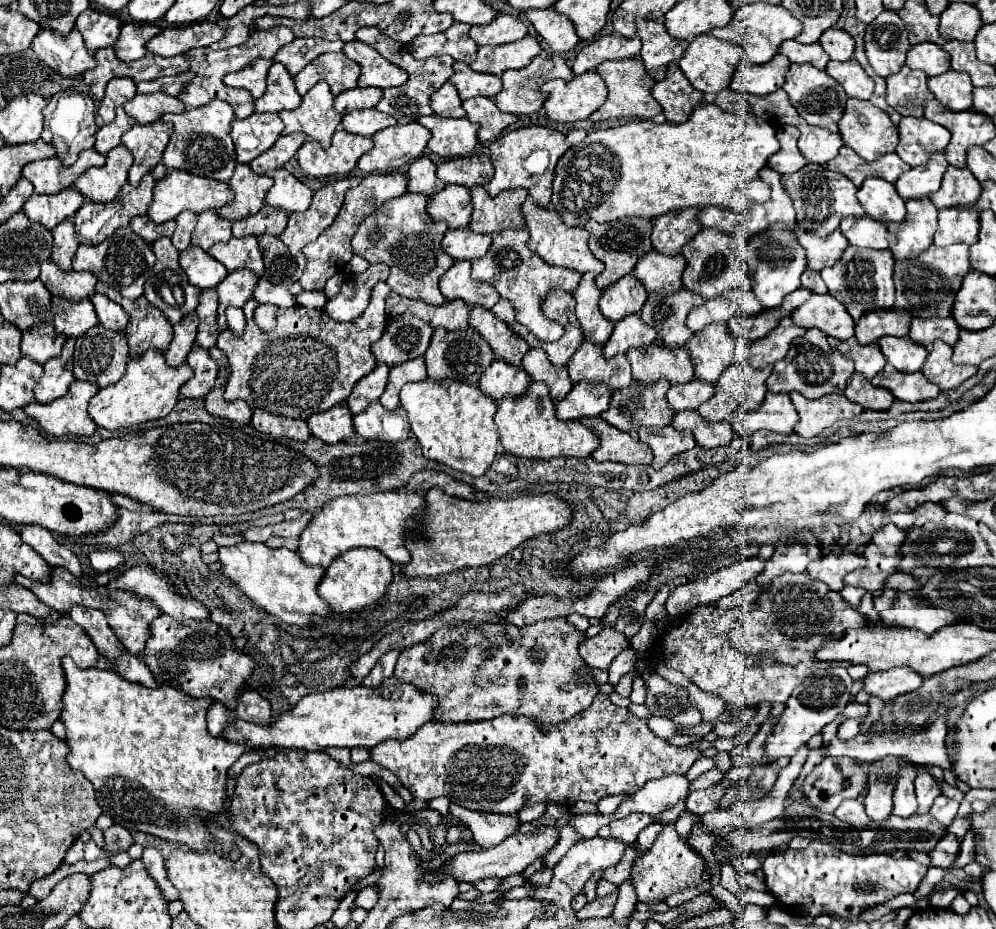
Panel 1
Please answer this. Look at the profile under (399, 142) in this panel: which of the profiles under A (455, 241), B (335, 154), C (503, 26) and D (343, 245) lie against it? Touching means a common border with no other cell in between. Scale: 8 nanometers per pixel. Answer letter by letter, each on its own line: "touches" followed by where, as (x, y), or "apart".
A: apart
B: touches (365, 152)
C: apart
D: touches (382, 172)

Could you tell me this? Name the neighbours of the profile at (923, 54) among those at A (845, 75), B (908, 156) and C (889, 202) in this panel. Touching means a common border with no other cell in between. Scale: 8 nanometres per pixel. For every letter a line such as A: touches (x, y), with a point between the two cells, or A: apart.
A: apart
B: apart
C: apart

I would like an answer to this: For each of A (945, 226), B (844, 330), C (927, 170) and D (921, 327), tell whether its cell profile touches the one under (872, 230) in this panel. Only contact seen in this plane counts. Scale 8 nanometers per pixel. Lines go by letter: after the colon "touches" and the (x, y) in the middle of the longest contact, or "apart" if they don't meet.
A: apart
B: apart
C: apart
D: apart

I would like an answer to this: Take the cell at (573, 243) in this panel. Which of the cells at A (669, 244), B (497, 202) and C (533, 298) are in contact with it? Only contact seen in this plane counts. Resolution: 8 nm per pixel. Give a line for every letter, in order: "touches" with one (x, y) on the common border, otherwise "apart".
A: apart
B: touches (522, 214)
C: touches (544, 260)

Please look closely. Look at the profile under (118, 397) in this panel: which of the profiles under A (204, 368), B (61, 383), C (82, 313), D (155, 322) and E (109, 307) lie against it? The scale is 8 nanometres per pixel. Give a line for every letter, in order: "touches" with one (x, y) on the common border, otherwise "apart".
A: touches (187, 379)
B: apart
C: apart
D: touches (146, 351)
E: apart

